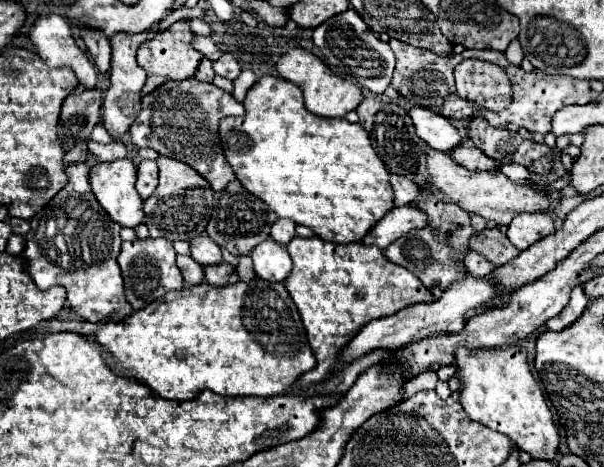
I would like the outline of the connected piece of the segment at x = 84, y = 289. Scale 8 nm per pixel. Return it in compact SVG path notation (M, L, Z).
M88 151L86 161L66 165L64 173L68 183L36 217L30 219L32 227L26 233L22 257L28 261L28 273L38 289L62 285L68 291L68 305L72 311L90 323L100 323L106 319L128 317L132 307L126 301L124 281L116 261L122 245L122 225L116 225L106 215L90 189L88 173L94 163L98 163L98 157Z

